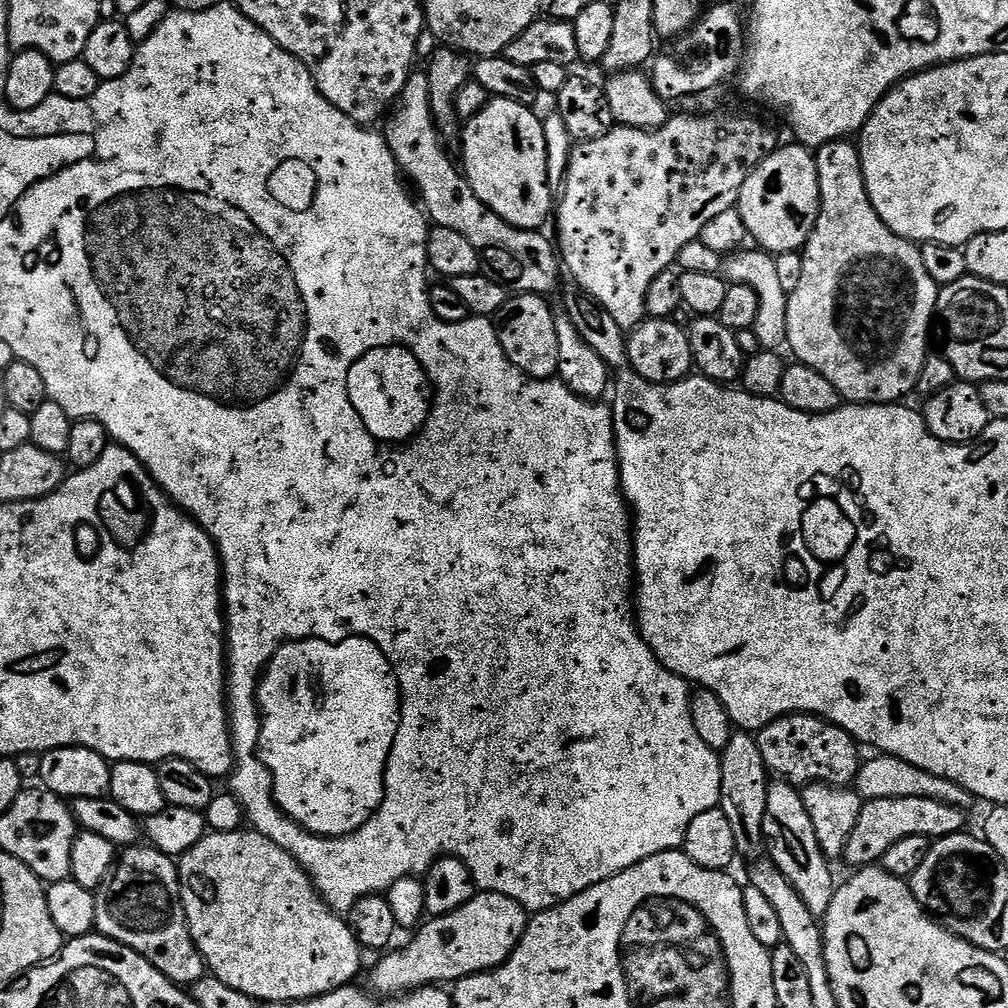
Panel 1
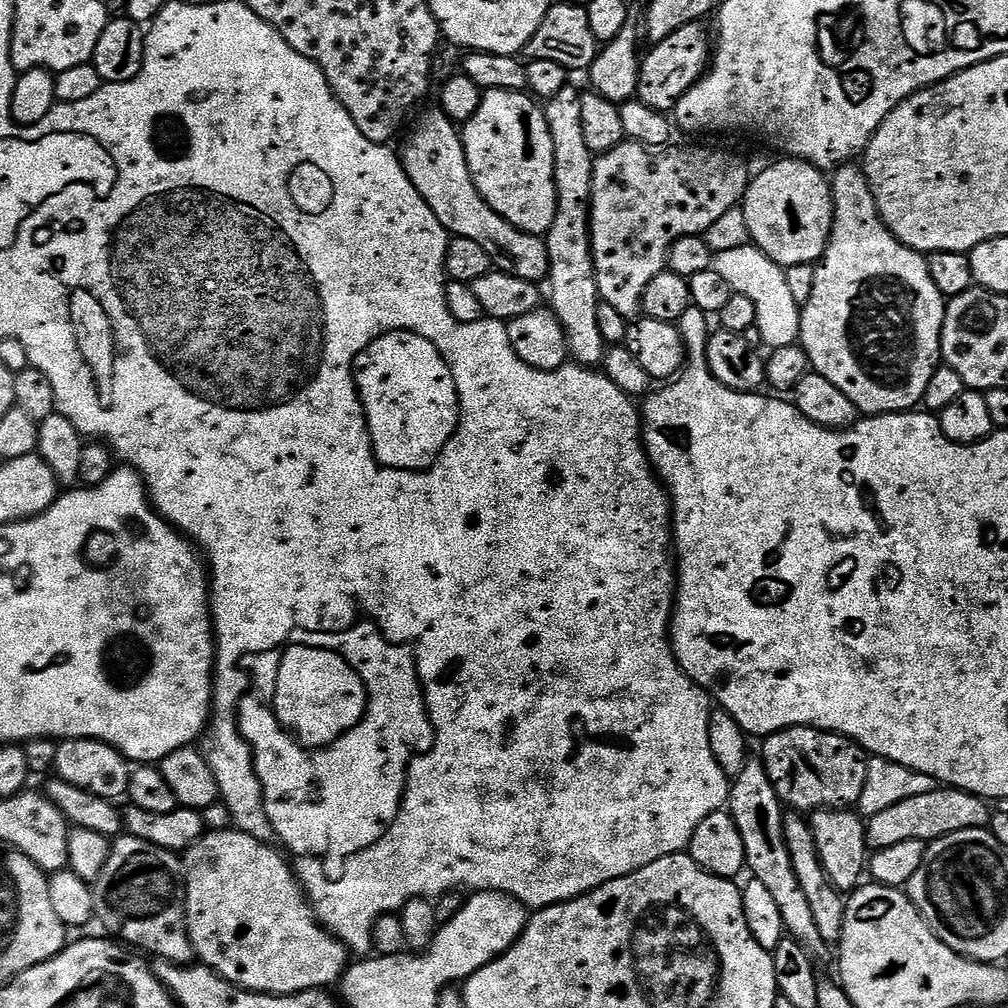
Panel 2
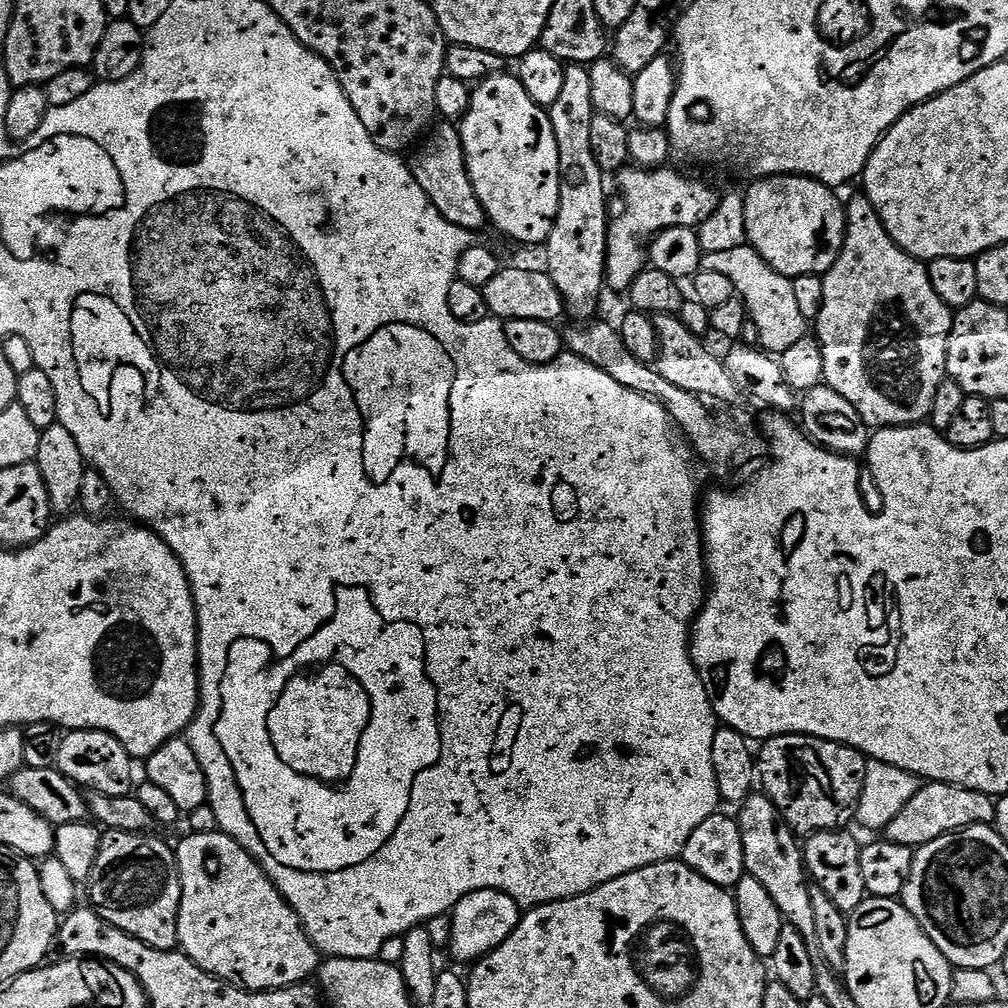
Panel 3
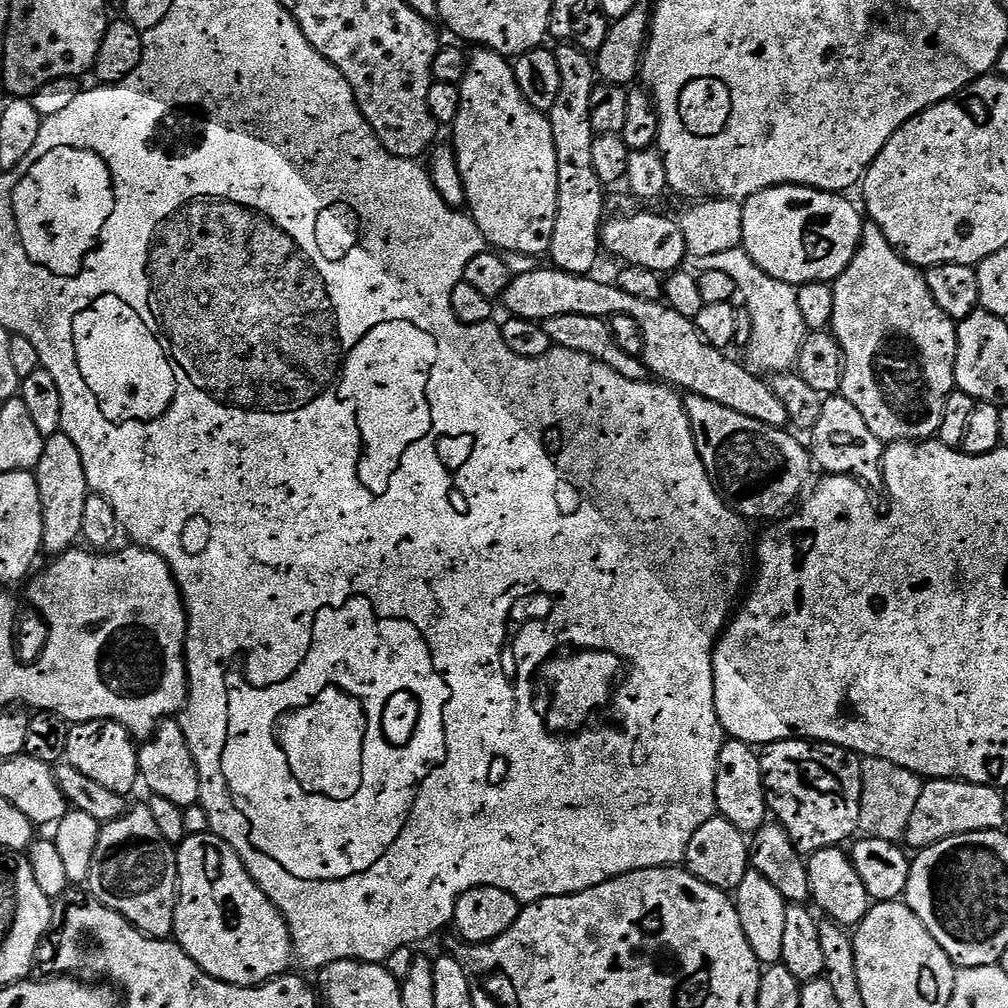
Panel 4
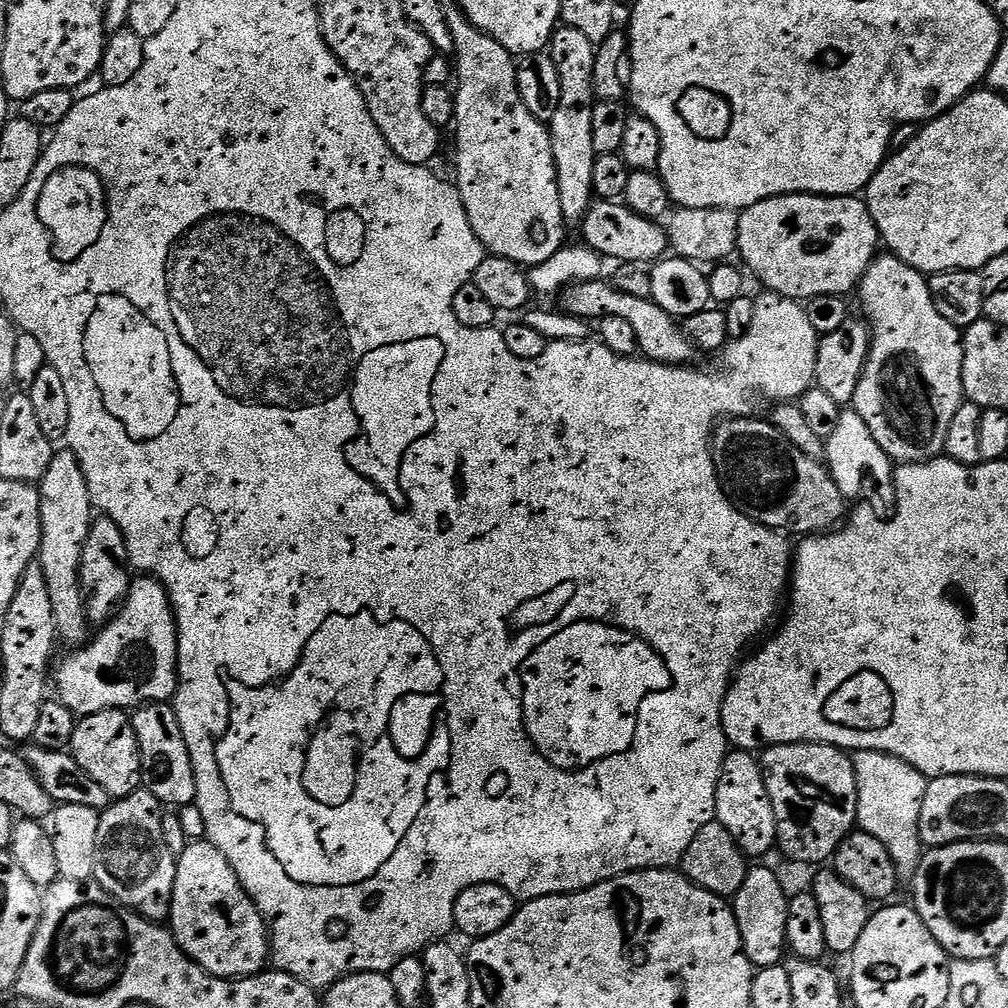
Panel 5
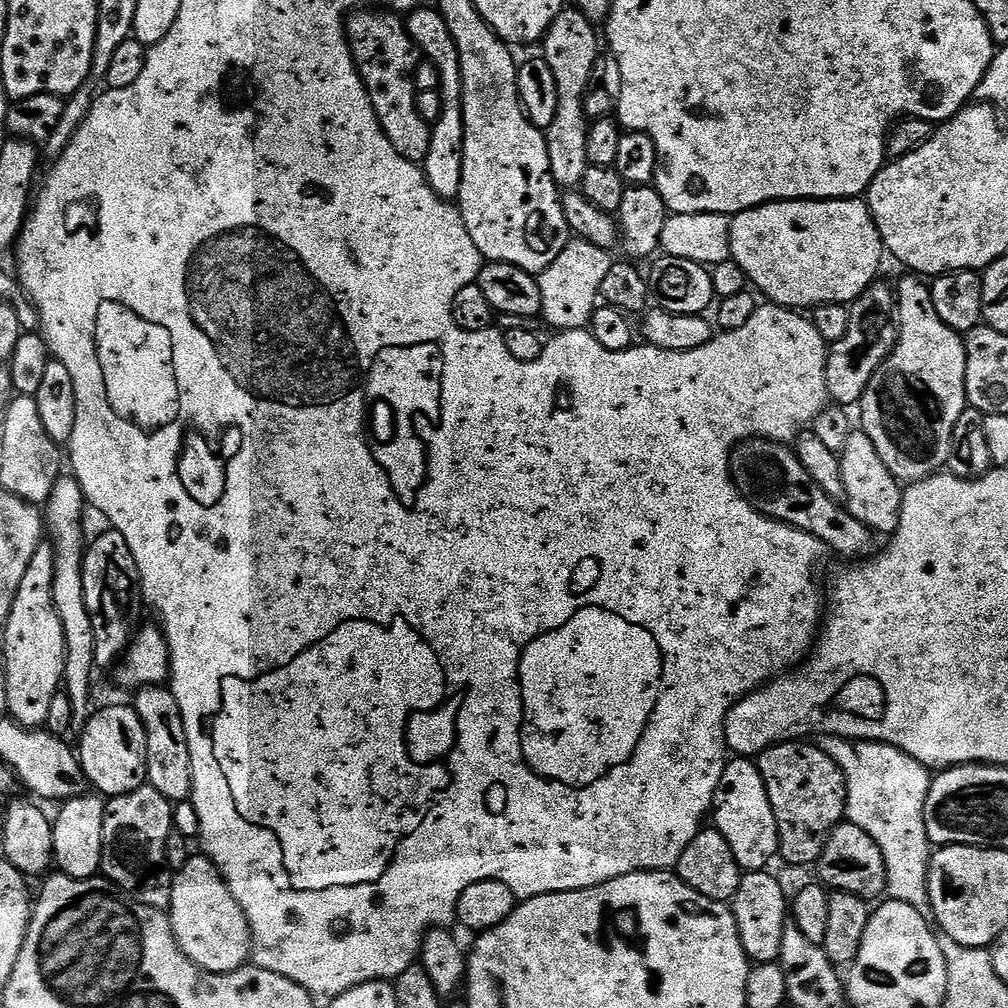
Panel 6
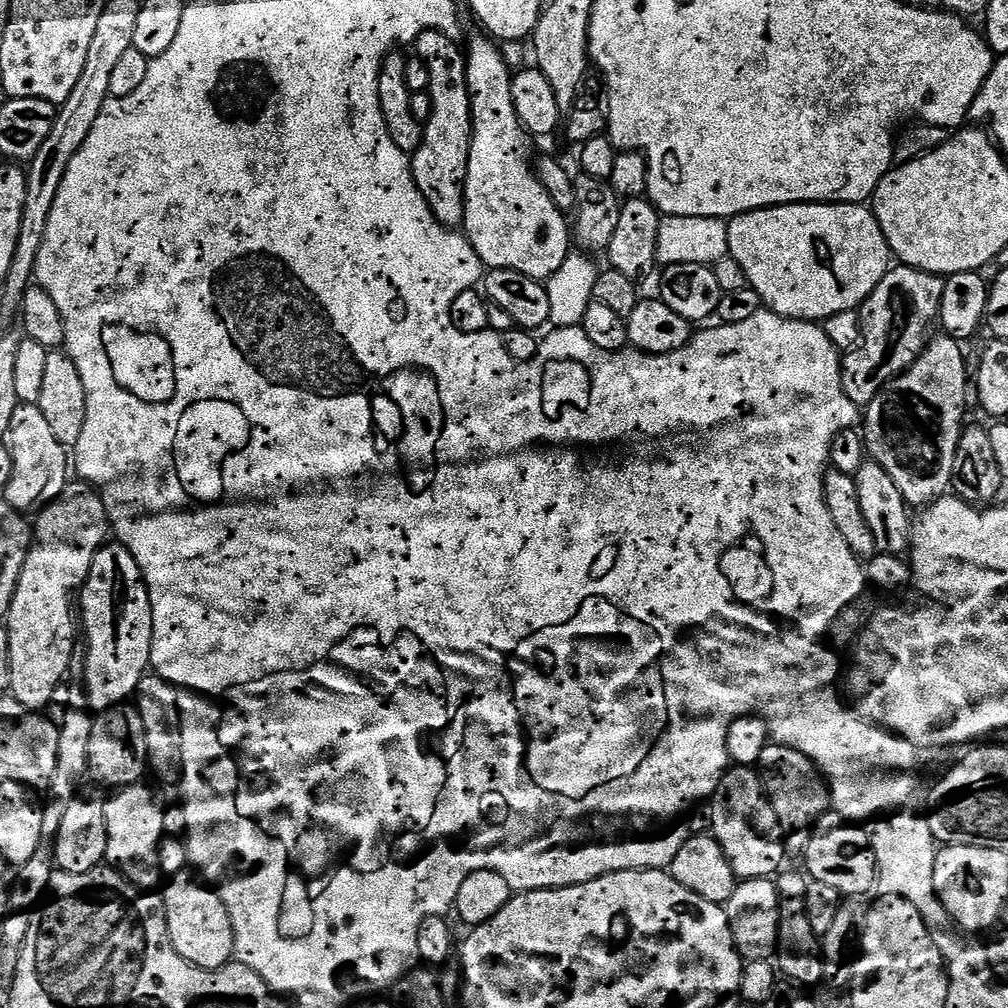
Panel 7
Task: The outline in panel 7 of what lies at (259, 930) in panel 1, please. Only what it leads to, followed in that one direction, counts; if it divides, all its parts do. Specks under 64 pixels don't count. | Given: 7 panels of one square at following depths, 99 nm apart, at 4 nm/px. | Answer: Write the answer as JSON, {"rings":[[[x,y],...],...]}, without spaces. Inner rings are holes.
{"rings":[[[188,870],[179,872],[177,876],[167,881],[168,889],[166,889],[167,884],[163,889],[170,938],[178,954],[182,954],[182,958],[186,958],[194,966],[223,968],[233,959],[236,951],[236,935],[232,929],[232,919],[219,891],[213,890],[199,879],[192,880],[191,875],[193,876],[193,873]]]}

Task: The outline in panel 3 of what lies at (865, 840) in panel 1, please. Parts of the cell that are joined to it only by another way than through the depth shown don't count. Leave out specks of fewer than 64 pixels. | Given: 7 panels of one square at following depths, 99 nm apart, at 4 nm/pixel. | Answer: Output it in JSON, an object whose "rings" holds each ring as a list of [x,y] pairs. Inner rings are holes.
{"rings":[[[928,782],[917,790],[906,806],[902,806],[894,822],[890,822],[882,832],[890,842],[915,850],[934,842],[934,838],[942,838],[947,832],[957,832],[975,824],[991,825],[995,819],[996,800],[985,792],[975,792],[973,788],[962,788],[958,784]]]}

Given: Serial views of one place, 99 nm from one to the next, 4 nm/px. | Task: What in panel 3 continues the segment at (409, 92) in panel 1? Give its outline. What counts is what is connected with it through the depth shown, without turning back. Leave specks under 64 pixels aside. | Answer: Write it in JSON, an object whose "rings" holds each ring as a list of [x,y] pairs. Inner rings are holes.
{"rings":[[[452,122],[437,123],[415,152],[416,157],[410,160],[412,173],[418,186],[422,186],[425,196],[430,198],[433,209],[439,214],[440,219],[454,222],[456,228],[464,228],[474,234],[479,233],[479,228],[486,224],[486,217],[482,202],[478,194],[474,194],[474,186],[468,177],[459,127]]]}

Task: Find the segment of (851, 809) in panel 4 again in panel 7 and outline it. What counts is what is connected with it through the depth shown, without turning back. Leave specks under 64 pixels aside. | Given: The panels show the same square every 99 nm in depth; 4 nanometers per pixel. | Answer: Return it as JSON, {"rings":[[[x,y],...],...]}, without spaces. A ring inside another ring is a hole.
{"rings":[[[775,742],[768,743],[762,750],[758,761],[760,779],[764,781],[764,791],[768,794],[768,800],[772,803],[774,814],[778,818],[781,829],[785,833],[804,832],[815,828],[816,823],[830,812],[830,793],[828,782],[820,775],[820,769],[806,754],[802,754],[793,748],[787,748]]]}

